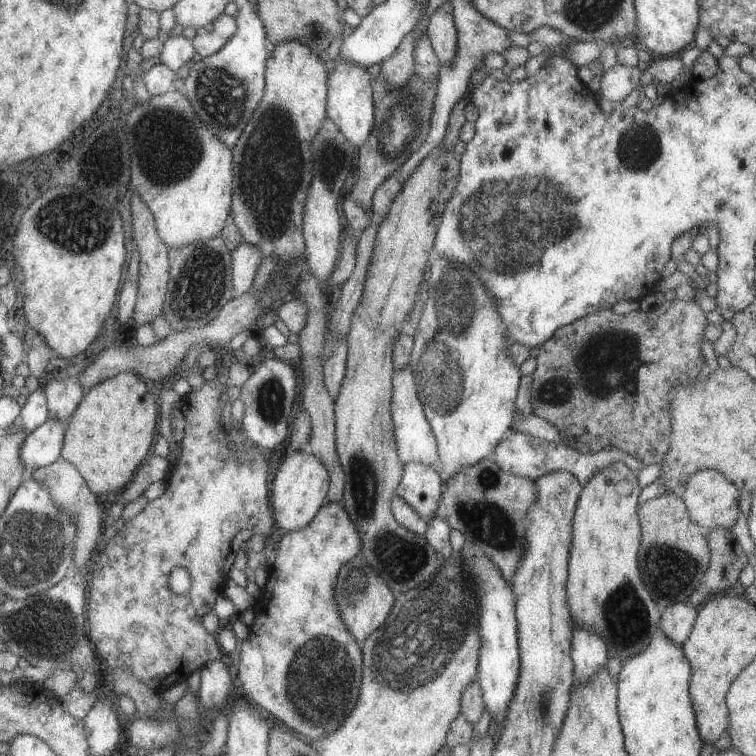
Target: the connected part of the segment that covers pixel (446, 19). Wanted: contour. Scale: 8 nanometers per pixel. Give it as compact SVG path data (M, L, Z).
M442 8L434 12L428 24L427 36L441 64L452 62L458 52L458 32L453 20L453 14L444 12Z

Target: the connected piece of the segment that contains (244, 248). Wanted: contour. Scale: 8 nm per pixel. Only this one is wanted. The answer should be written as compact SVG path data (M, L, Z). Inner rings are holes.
M243 243L231 252L232 256L232 294L238 298L246 294L254 285L254 276L262 264L262 250Z

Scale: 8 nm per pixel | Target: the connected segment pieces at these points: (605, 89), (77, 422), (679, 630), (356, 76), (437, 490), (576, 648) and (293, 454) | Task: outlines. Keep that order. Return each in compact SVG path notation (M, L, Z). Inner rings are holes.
M614 64L602 75L600 93L612 102L624 101L636 86L643 83L645 78L643 68Z
M122 372L85 393L68 424L61 457L74 464L94 494L122 492L148 457L157 434L156 418L157 390L140 376Z
M678 602L662 610L659 629L664 633L676 646L684 646L688 640L694 624L696 624L699 611L692 604Z
M348 60L337 61L327 79L327 118L340 128L342 136L346 136L354 148L359 149L374 128L375 105L371 76L364 66L354 66Z
M408 462L403 465L396 497L406 500L422 518L428 520L440 509L443 488L442 477L436 468L422 462Z
M575 625L571 658L574 666L572 684L584 684L592 674L596 674L596 668L607 668L607 646L598 632Z
M306 450L289 451L280 466L272 486L272 518L275 525L286 532L296 532L306 528L318 510L328 502L330 476L328 468L320 458Z

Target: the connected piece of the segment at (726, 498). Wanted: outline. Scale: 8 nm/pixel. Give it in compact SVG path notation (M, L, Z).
M698 470L690 480L686 482L685 492L683 493L684 504L688 510L689 516L698 527L706 532L724 528L724 530L733 530L738 514L741 513L739 506L739 497L742 492L738 486L729 482L722 474L714 470Z

